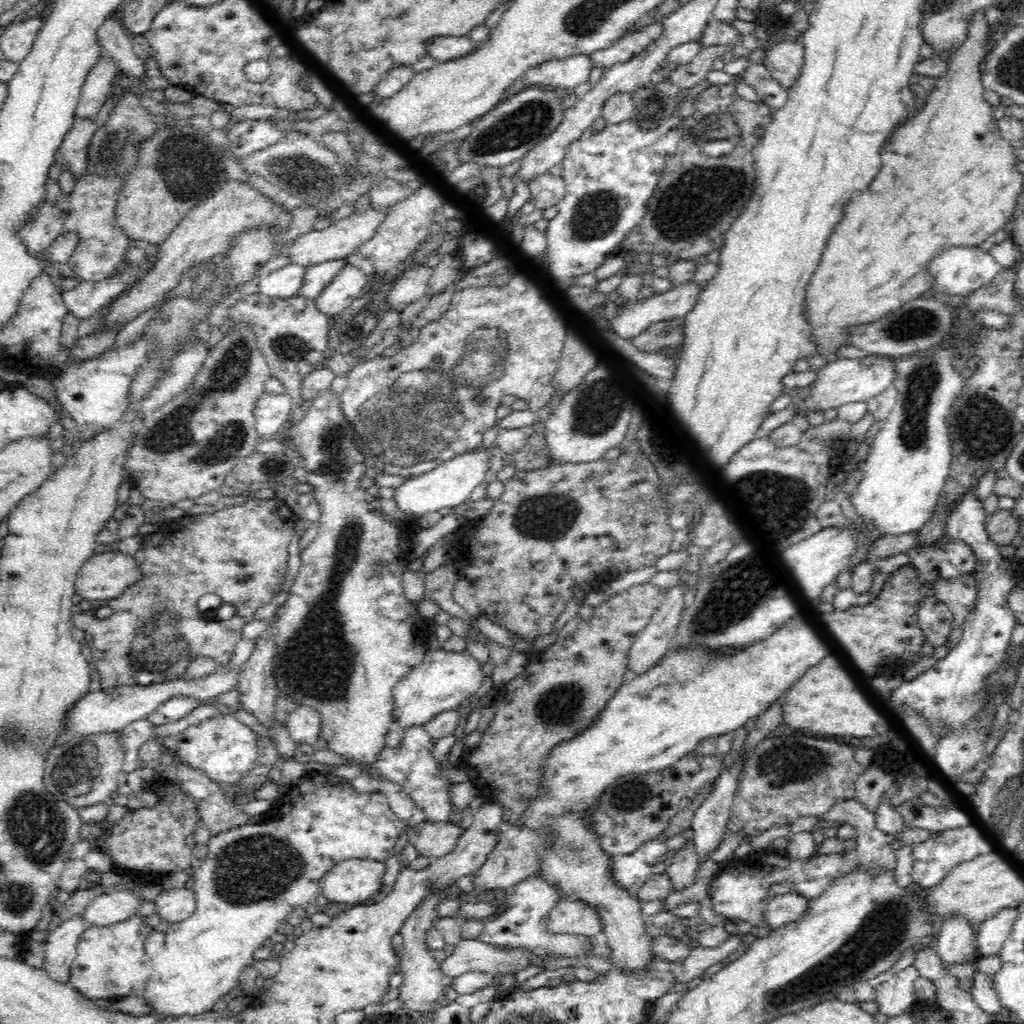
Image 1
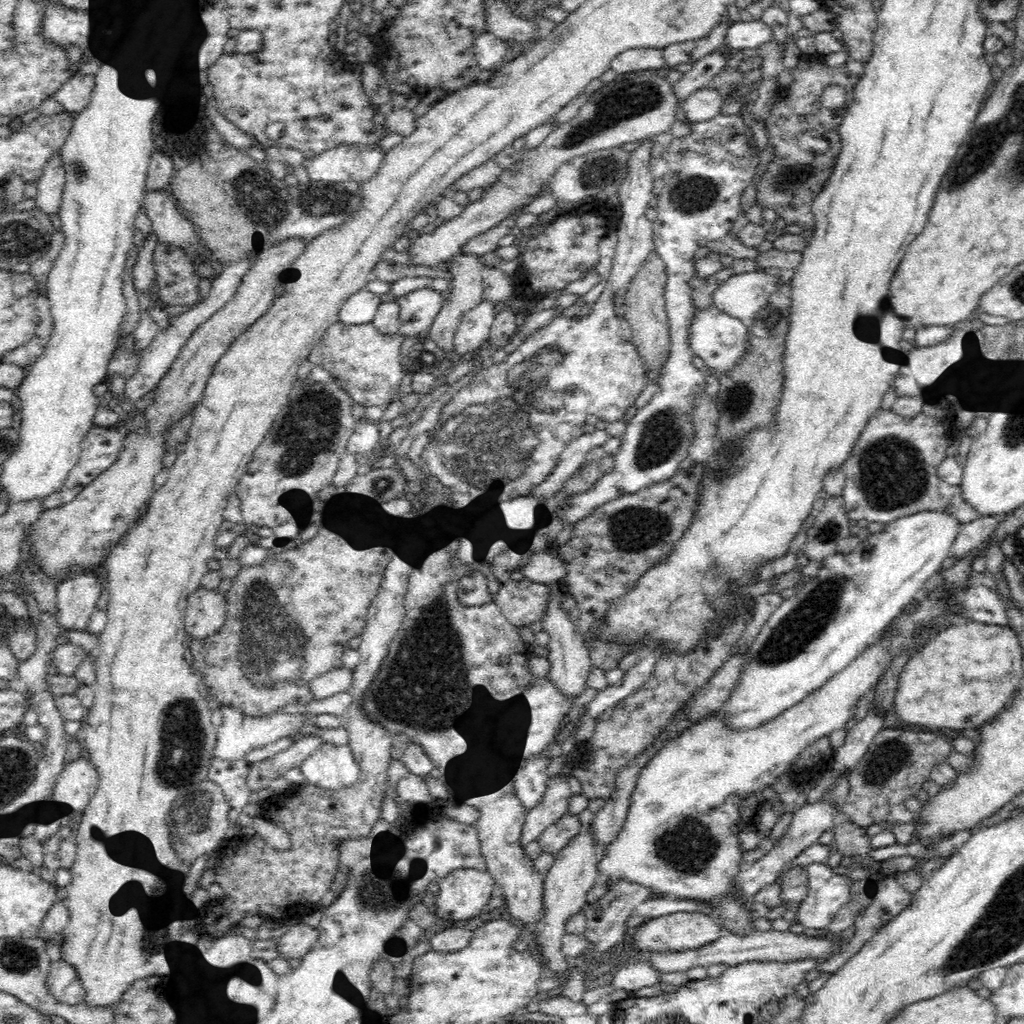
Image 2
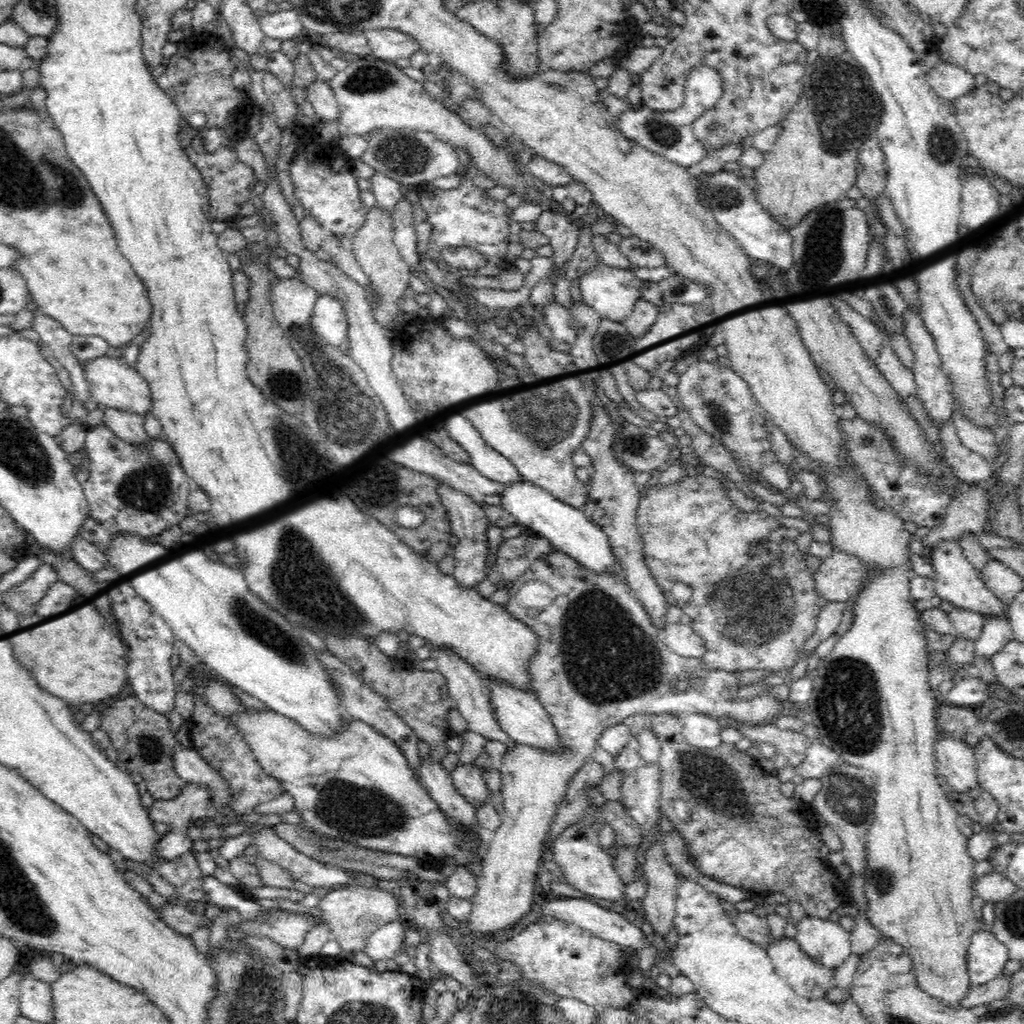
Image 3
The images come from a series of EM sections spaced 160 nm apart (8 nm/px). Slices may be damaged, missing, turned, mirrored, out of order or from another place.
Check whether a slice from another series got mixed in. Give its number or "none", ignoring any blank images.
none

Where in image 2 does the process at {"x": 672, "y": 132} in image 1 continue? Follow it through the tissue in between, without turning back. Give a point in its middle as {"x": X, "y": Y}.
{"x": 708, "y": 173}

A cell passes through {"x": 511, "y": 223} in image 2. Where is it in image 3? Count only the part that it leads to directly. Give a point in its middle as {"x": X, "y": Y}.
{"x": 560, "y": 233}

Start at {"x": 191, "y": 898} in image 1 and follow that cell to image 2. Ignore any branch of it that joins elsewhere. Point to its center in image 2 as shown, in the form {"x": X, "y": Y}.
{"x": 298, "y": 940}

